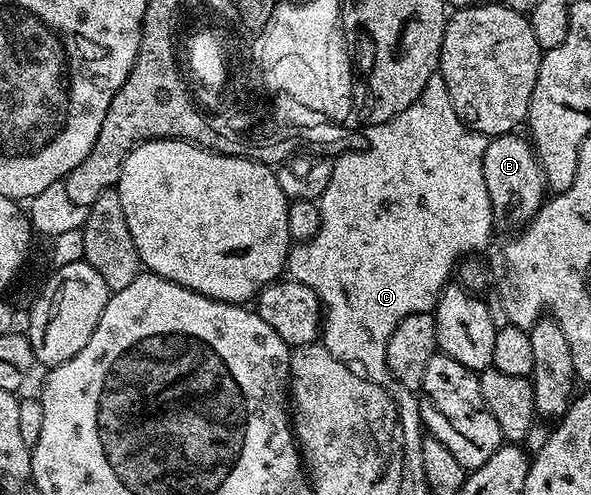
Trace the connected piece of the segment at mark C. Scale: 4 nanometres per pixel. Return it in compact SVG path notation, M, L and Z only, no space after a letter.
M437 71L427 80L425 91L421 91L419 98L409 107L405 107L401 115L380 125L370 126L365 136L371 144L367 150L342 153L334 158L333 175L329 179L329 187L325 187L322 197L317 202L321 211L321 227L311 241L292 244L291 252L287 255L286 272L290 280L300 281L305 283L305 287L313 289L325 306L321 322L321 343L325 348L339 360L347 362L352 367L358 367L371 380L387 383L392 380L391 372L387 369L389 339L397 323L401 323L405 315L431 313L434 310L435 304L439 302L439 294L452 280L460 260L468 255L478 254L480 252L478 249L483 249L490 243L491 228L496 228L497 222L489 199L489 191L485 187L485 171L483 170L483 152L489 139L483 133L470 129L459 118L457 111L453 111L453 99L449 99L449 87L445 87L442 73Z

